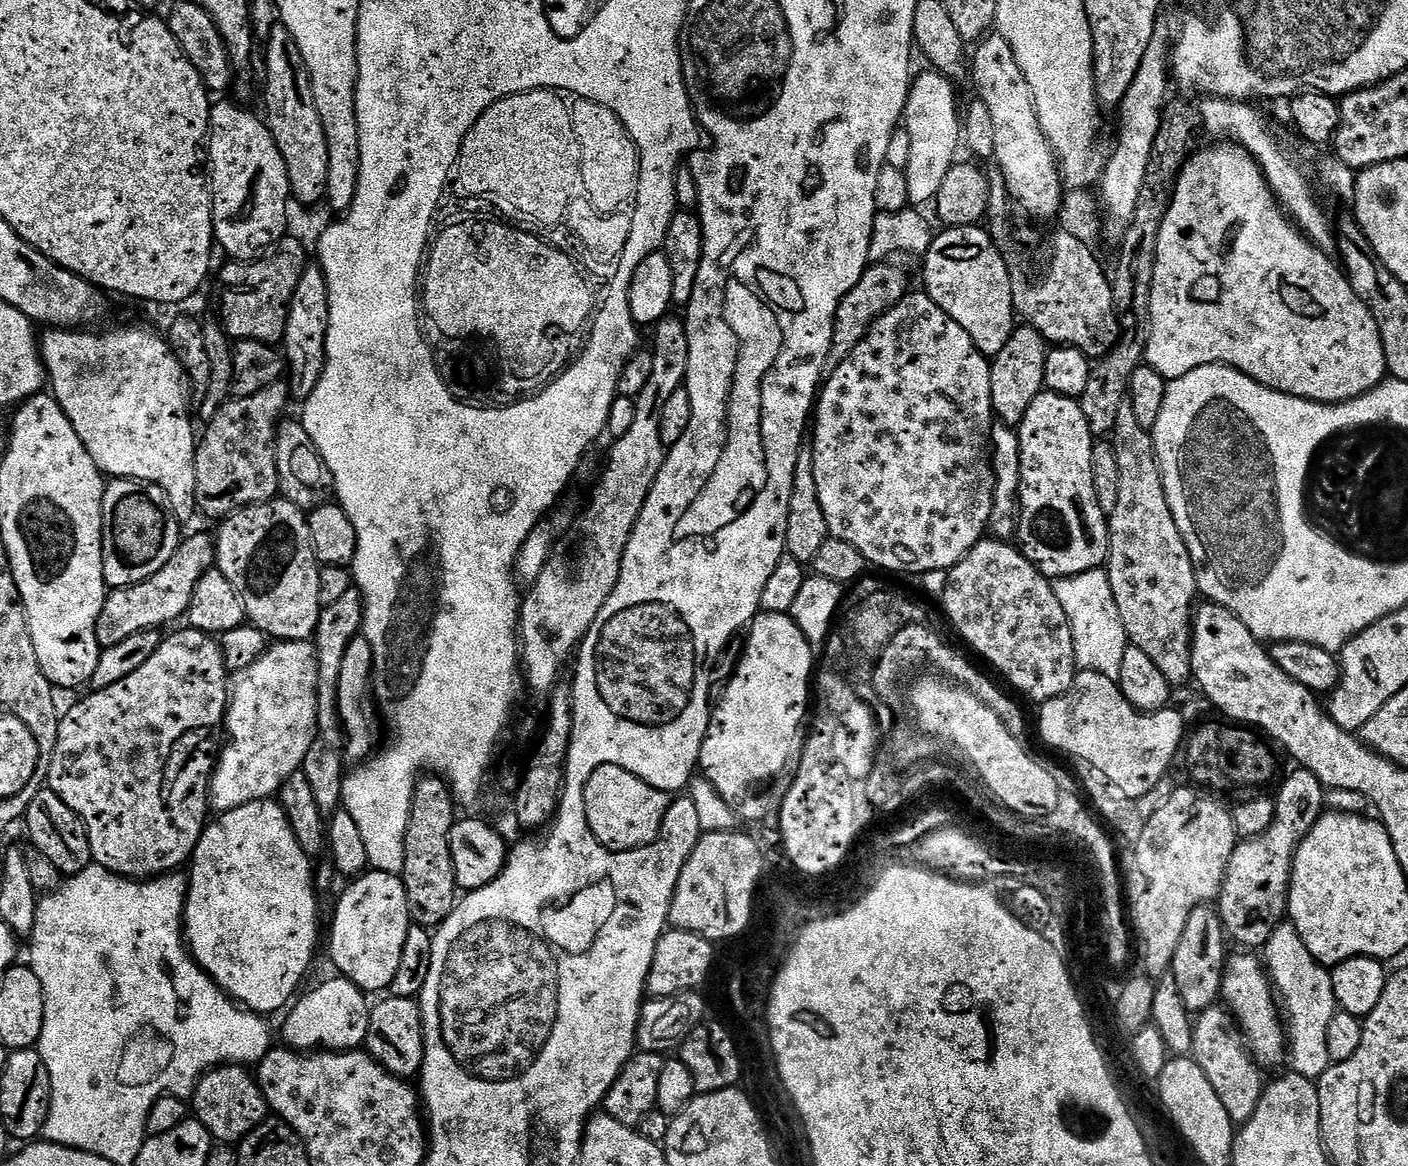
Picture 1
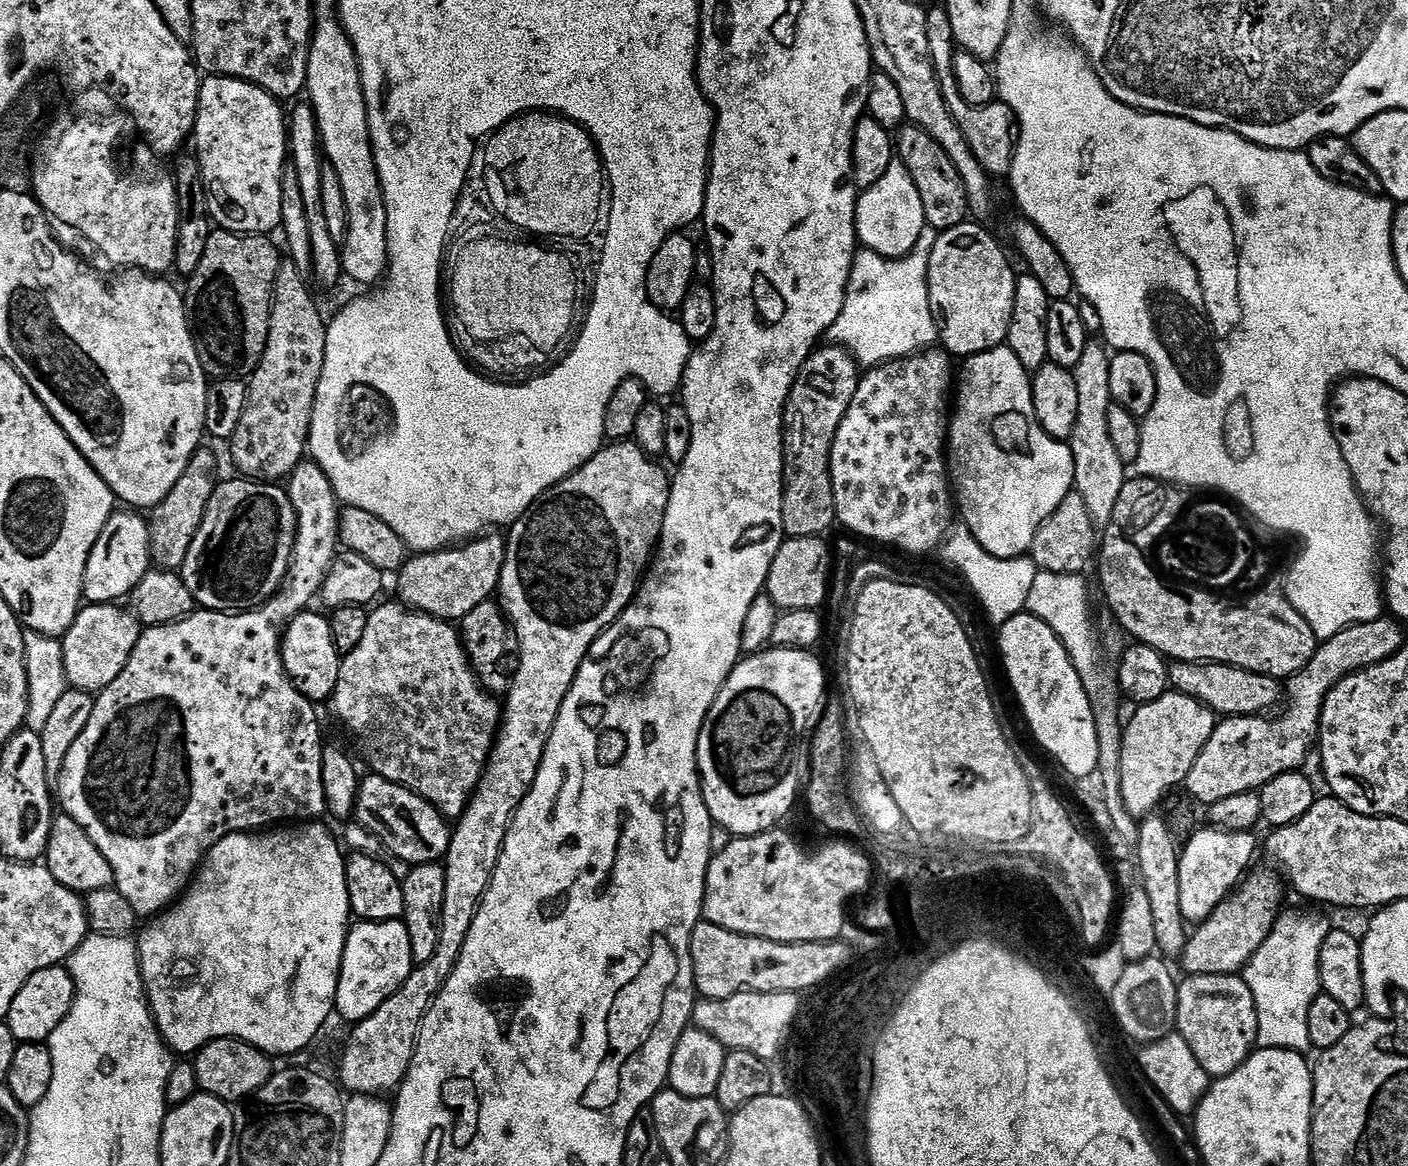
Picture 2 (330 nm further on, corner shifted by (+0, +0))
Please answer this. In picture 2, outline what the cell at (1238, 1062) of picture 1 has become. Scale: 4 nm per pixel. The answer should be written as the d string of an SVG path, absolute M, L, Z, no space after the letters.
M1188 976L1179 981L1176 1032L1194 1050L1209 1077L1228 1076L1252 1055L1259 1030L1255 1000L1247 983L1235 976Z

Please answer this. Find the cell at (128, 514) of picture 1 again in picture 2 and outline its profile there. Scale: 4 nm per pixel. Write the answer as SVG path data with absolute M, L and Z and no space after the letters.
M132 510L117 511L108 521L86 562L83 599L88 604L115 604L131 597L132 591L153 567L150 524Z

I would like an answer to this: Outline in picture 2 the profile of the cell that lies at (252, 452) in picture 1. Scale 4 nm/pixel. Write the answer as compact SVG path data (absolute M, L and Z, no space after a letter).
M284 262L280 265L280 273L276 279L276 295L272 302L272 320L270 322L270 330L268 331L268 345L264 351L264 357L260 365L256 367L255 372L250 377L250 387L248 390L248 405L246 406L246 414L242 414L242 422L238 422L238 430L232 435L230 447L232 447L232 460L236 463L236 468L241 477L244 478L267 478L269 481L276 482L283 478L291 477L299 464L305 459L306 449L308 447L308 431L312 429L312 411L314 410L314 402L316 401L316 391L318 390L318 382L322 378L322 366L326 358L326 338L328 337L328 324L326 316L320 313L320 308L316 305L316 300L312 297L312 292L308 289L309 281L305 276L299 273L291 262Z

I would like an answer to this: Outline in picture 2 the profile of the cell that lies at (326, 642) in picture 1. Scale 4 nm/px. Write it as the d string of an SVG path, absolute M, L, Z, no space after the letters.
M484 534L459 546L440 552L422 552L407 559L398 572L399 599L417 612L437 616L439 620L459 622L478 602L493 599L500 586L502 566L506 562L508 546L503 535Z

